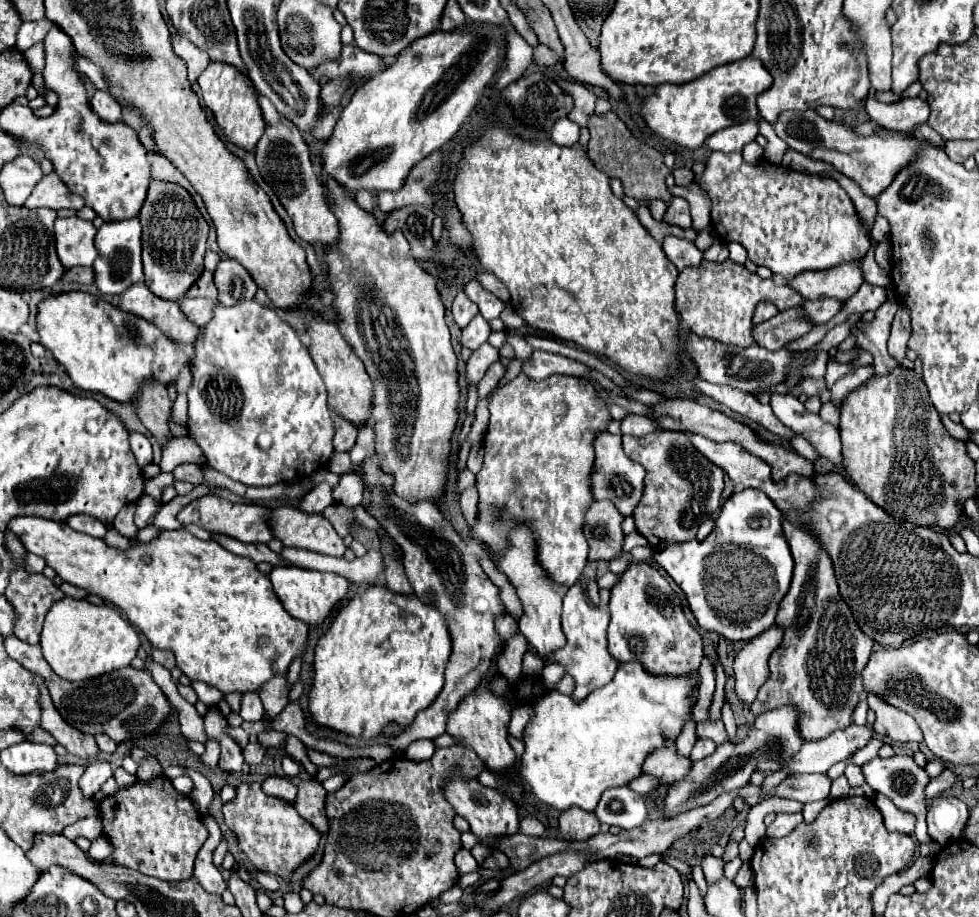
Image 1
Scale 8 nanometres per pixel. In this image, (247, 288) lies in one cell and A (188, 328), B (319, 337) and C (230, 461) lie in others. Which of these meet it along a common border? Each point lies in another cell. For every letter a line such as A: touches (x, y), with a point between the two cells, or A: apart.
A: apart
B: apart
C: touches (236, 303)

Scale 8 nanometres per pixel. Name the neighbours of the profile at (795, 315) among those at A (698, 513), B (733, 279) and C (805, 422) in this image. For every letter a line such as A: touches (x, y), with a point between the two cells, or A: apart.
A: apart
B: touches (752, 334)
C: apart

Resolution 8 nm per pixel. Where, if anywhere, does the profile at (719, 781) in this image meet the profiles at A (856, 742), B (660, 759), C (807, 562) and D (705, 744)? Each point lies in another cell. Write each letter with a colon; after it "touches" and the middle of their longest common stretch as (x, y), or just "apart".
A: touches (794, 754)
B: touches (682, 779)
C: touches (797, 717)
D: touches (706, 756)

